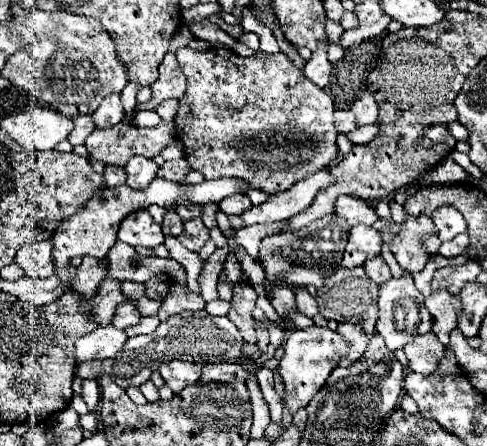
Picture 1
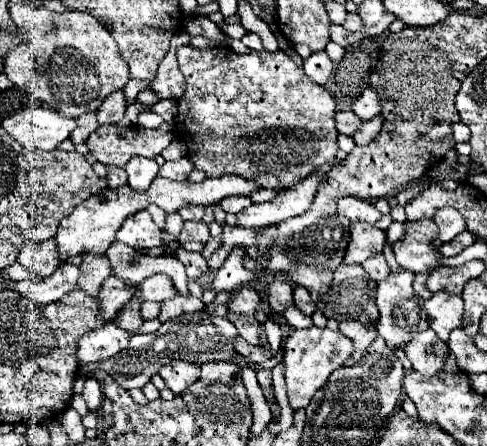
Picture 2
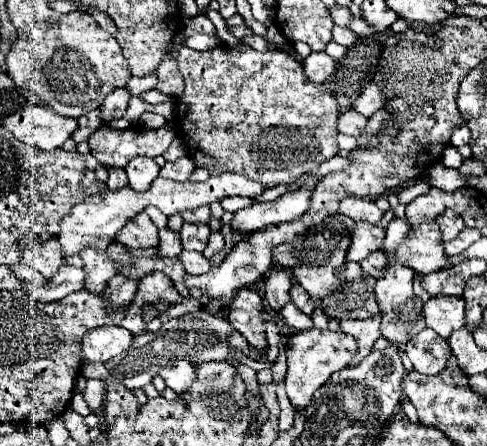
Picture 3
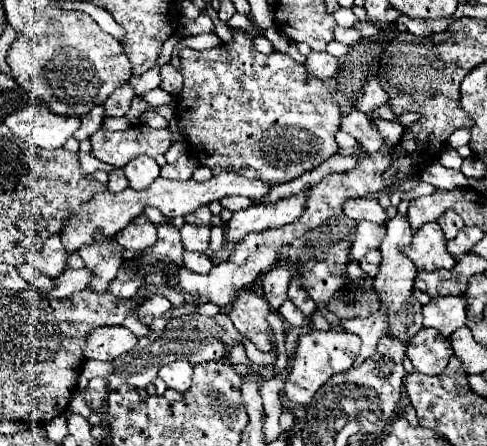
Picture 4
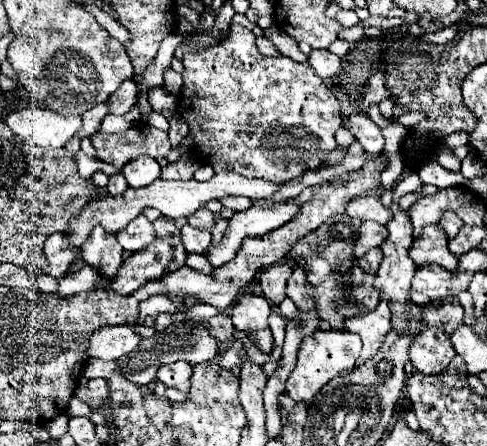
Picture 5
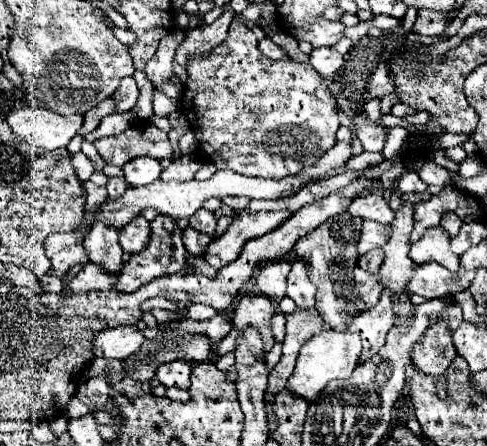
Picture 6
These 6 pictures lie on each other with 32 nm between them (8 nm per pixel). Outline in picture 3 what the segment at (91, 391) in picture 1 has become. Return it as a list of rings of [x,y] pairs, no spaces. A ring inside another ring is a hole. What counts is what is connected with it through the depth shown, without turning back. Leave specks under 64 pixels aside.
[[[88,380],[86,384],[86,390],[82,392],[88,408],[92,412],[98,412],[102,402],[104,402],[104,382],[102,380]]]

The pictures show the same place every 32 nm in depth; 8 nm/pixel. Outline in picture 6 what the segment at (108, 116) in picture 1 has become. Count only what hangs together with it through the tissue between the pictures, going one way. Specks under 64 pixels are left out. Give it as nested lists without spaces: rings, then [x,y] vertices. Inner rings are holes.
[[[132,76],[124,78],[120,82],[120,88],[114,92],[112,98],[116,100],[116,110],[114,110],[116,114],[124,114],[124,112],[132,110],[136,106],[136,100],[138,100],[138,86],[136,86],[134,78]]]

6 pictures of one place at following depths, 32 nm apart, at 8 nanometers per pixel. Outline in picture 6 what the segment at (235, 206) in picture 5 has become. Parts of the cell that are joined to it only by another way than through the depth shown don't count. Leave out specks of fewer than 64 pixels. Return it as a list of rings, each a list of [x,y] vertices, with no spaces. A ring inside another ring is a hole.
[[[226,196],[226,198],[222,198],[222,204],[230,206],[232,210],[244,210],[250,204],[250,200],[244,196]]]

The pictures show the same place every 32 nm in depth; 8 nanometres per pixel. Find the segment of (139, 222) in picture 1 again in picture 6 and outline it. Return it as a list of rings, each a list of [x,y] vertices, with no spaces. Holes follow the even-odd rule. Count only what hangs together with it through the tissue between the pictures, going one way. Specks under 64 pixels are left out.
[[[136,216],[136,220],[132,220],[128,226],[120,230],[118,242],[128,254],[144,250],[150,242],[150,222],[144,216]]]

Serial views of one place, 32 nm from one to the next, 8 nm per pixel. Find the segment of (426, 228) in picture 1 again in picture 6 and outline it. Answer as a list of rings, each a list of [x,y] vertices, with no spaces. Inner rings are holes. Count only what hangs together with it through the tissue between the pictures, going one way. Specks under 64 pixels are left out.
[[[440,226],[428,228],[424,232],[424,236],[416,244],[412,244],[410,258],[416,264],[438,262],[440,266],[448,268],[450,272],[456,272],[460,266],[460,258],[450,252],[450,236]]]

